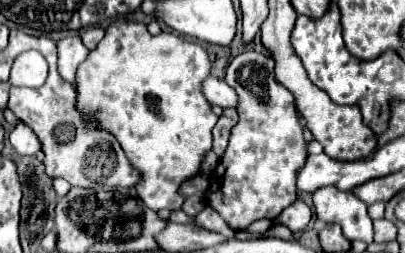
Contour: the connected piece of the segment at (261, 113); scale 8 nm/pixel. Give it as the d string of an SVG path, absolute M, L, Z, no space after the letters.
M258 52L238 54L228 66L226 82L240 96L240 122L232 128L228 148L220 158L224 176L220 182L212 182L204 200L230 228L242 230L262 218L274 220L296 200L296 172L308 152L294 96L276 82L270 56Z

